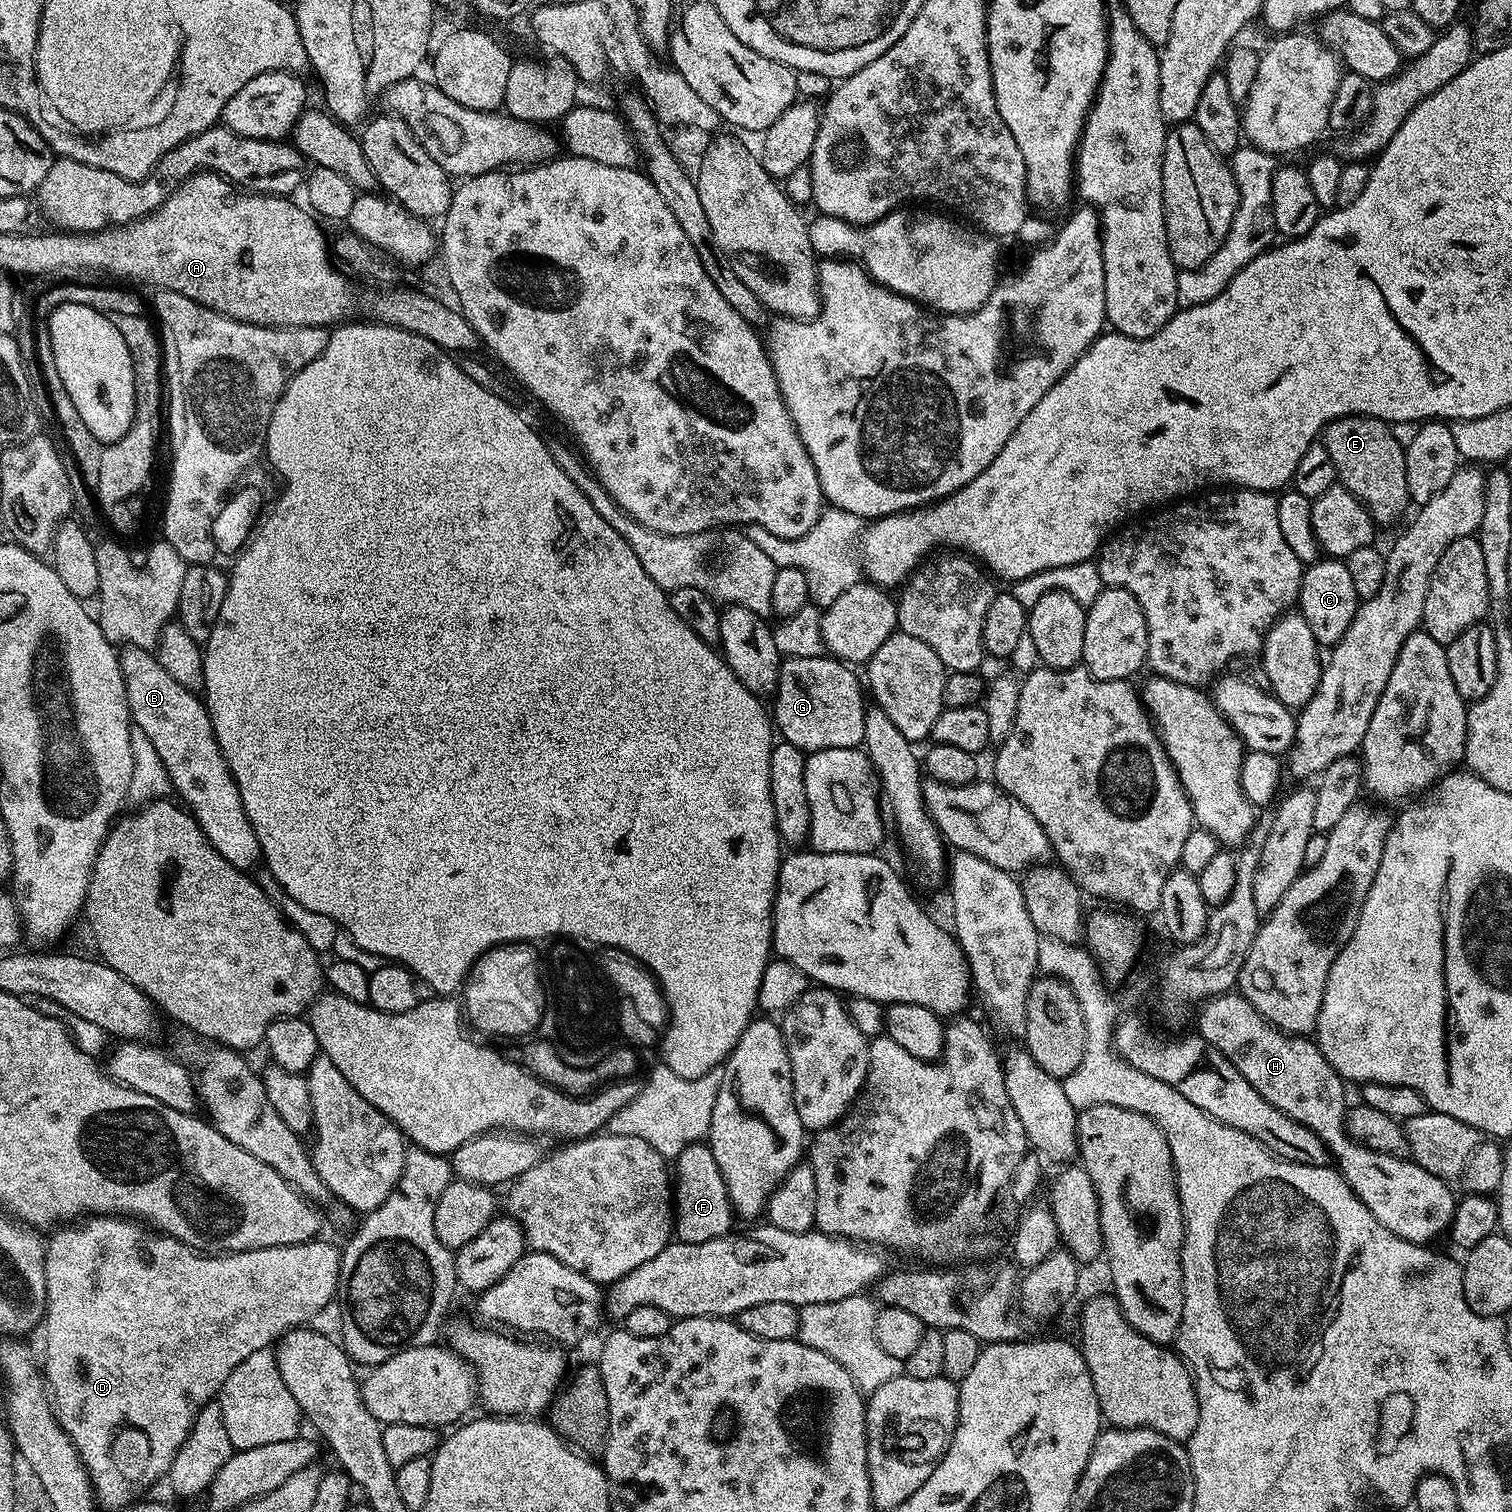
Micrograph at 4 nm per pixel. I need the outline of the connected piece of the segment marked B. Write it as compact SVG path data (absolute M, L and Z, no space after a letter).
M125 647L119 653L119 658L120 669L124 675L124 685L128 691L128 709L132 715L132 723L142 730L142 734L146 734L146 738L150 738L154 750L158 750L158 758L168 775L171 791L181 796L179 799L183 801L187 811L196 820L197 826L210 842L212 849L220 854L230 866L239 870L254 867L261 859L260 843L254 834L254 826L250 826L250 818L246 818L246 810L242 806L238 786L220 753L203 699L193 689L182 686L182 682L174 682L174 678L166 674L159 659L151 653Z

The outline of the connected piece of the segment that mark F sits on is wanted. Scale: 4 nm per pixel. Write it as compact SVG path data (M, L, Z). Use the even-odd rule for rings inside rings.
M705 1143L691 1144L674 1164L674 1234L684 1244L725 1236L736 1222L724 1176Z

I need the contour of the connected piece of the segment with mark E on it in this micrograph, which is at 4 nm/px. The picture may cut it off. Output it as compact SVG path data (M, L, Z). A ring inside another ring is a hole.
M1347 416L1324 427L1322 442L1334 462L1339 487L1350 490L1364 503L1376 526L1392 524L1410 508L1406 486L1405 445L1399 444L1393 429L1372 416Z

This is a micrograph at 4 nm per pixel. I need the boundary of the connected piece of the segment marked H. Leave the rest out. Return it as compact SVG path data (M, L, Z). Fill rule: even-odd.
M1225 994L1213 996L1211 1000L1205 1000L1199 1005L1200 1029L1198 1035L1216 1047L1226 1058L1238 1068L1239 1074L1250 1082L1251 1086L1266 1100L1270 1106L1274 1106L1286 1114L1294 1122L1314 1130L1318 1138L1328 1147L1331 1159L1338 1169L1344 1181L1350 1186L1350 1190L1366 1206L1370 1214L1386 1230L1390 1230L1398 1238L1402 1238L1411 1244L1427 1245L1428 1240L1440 1236L1452 1227L1452 1215L1458 1203L1448 1184L1442 1182L1434 1174L1422 1170L1411 1159L1399 1160L1390 1158L1381 1152L1375 1152L1356 1144L1344 1130L1344 1088L1346 1082L1336 1073L1334 1066L1326 1062L1326 1058L1320 1052L1315 1039L1303 1036L1289 1036L1287 1032L1280 1032L1269 1020L1263 1020L1256 1010L1250 1006L1247 999L1239 994Z

